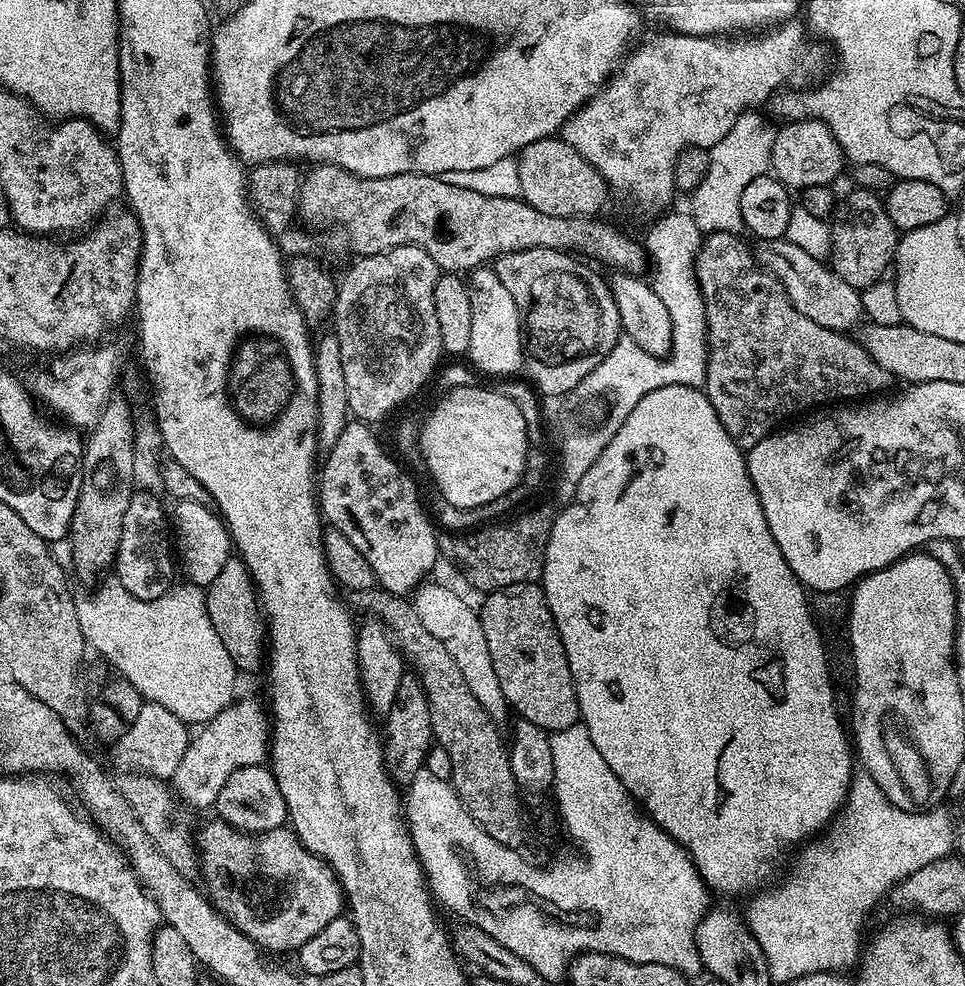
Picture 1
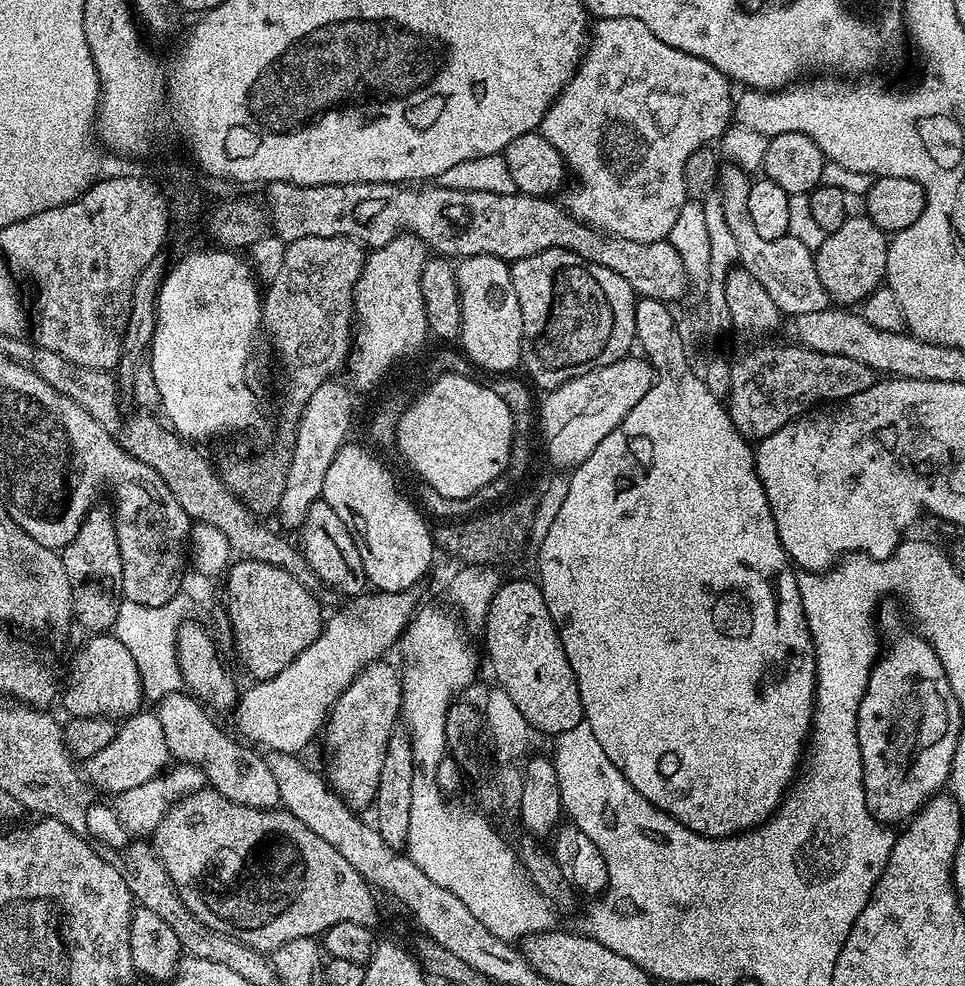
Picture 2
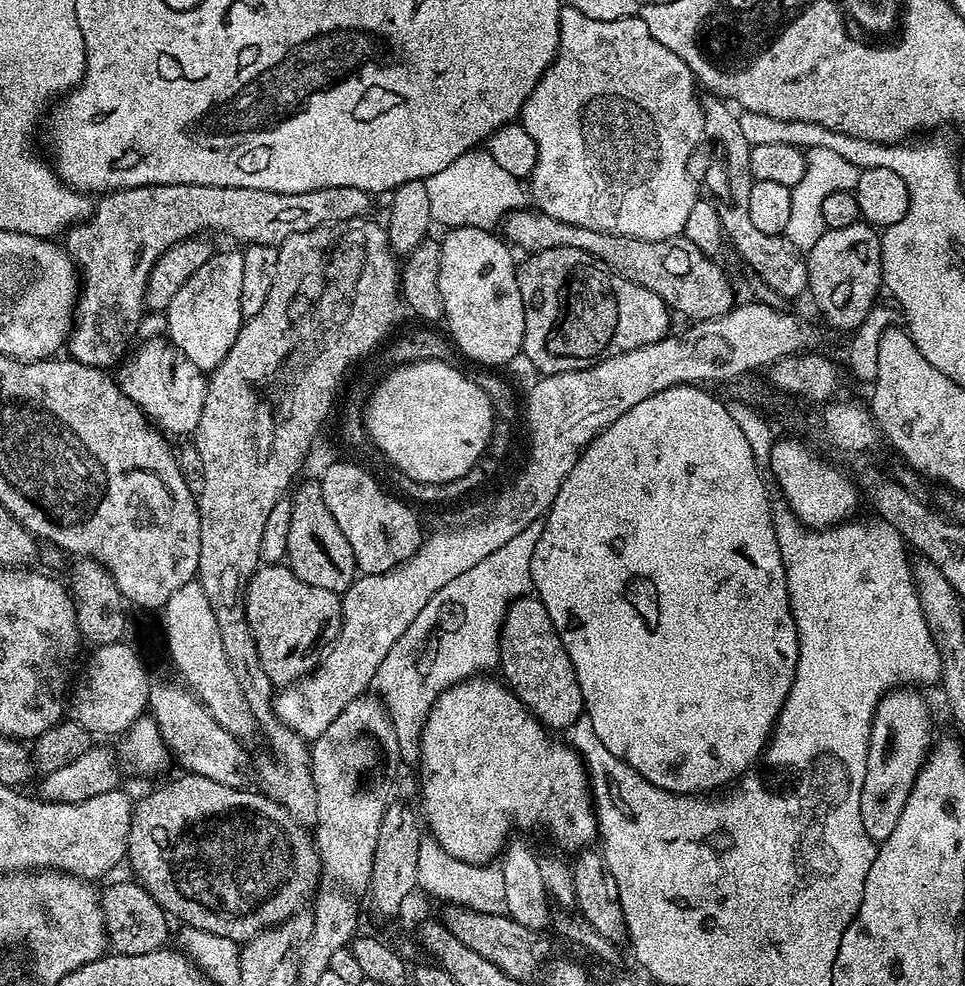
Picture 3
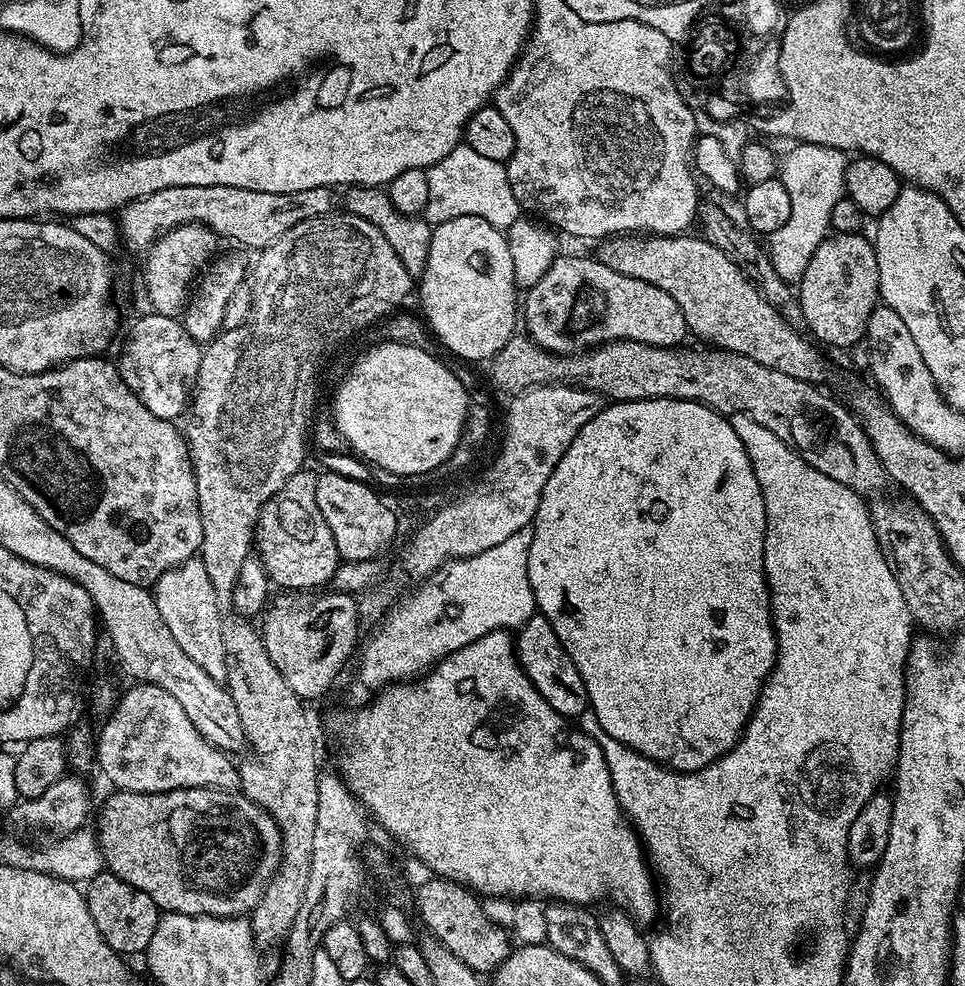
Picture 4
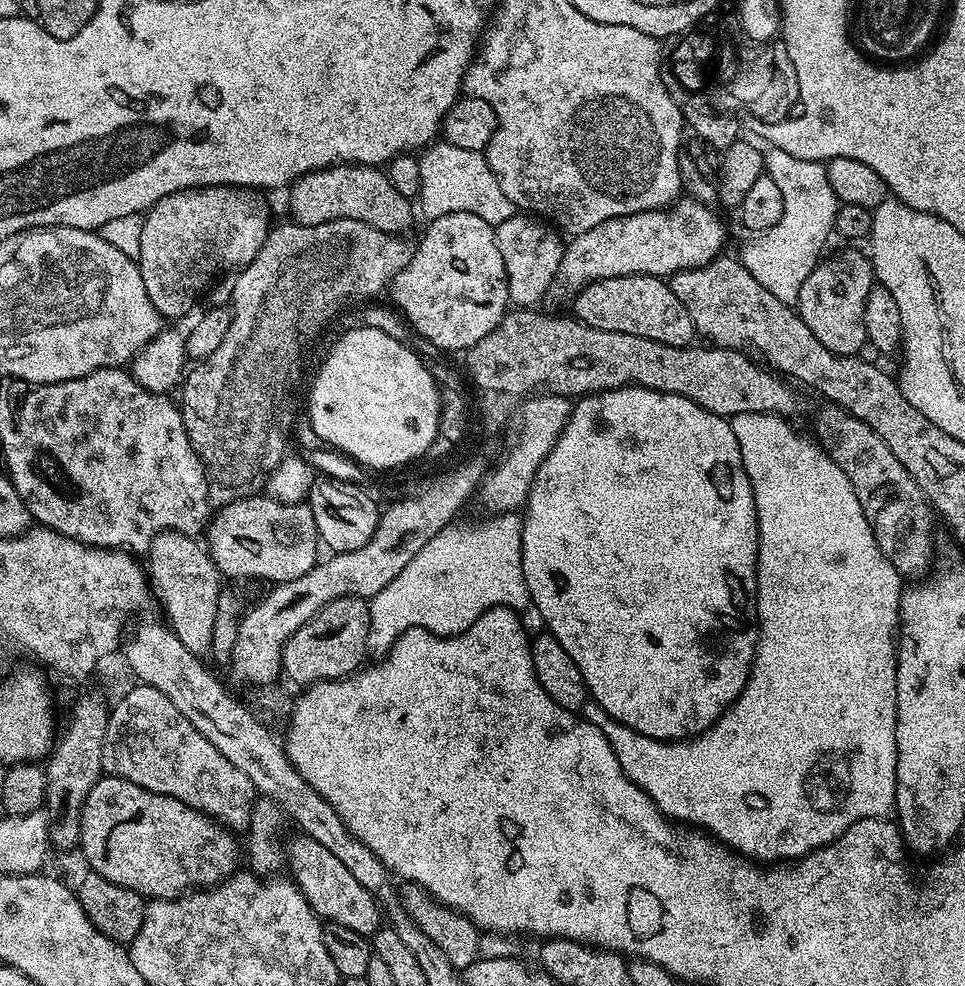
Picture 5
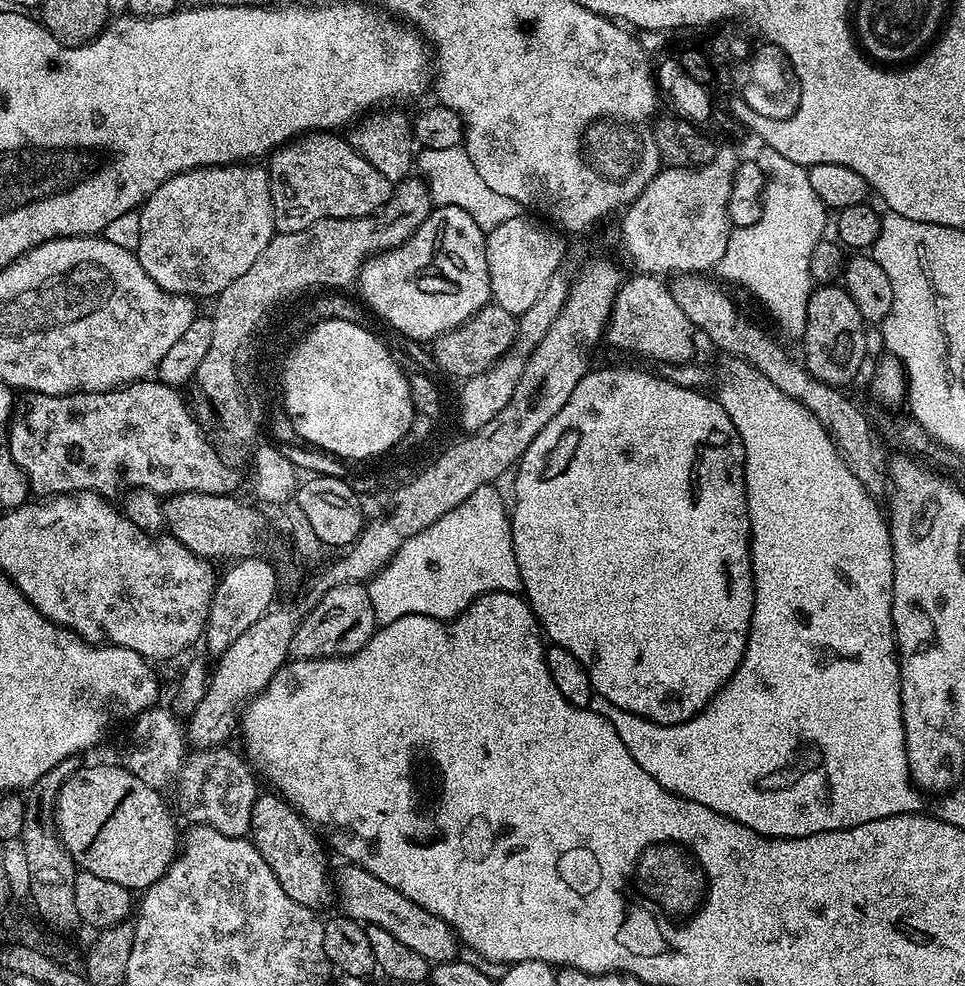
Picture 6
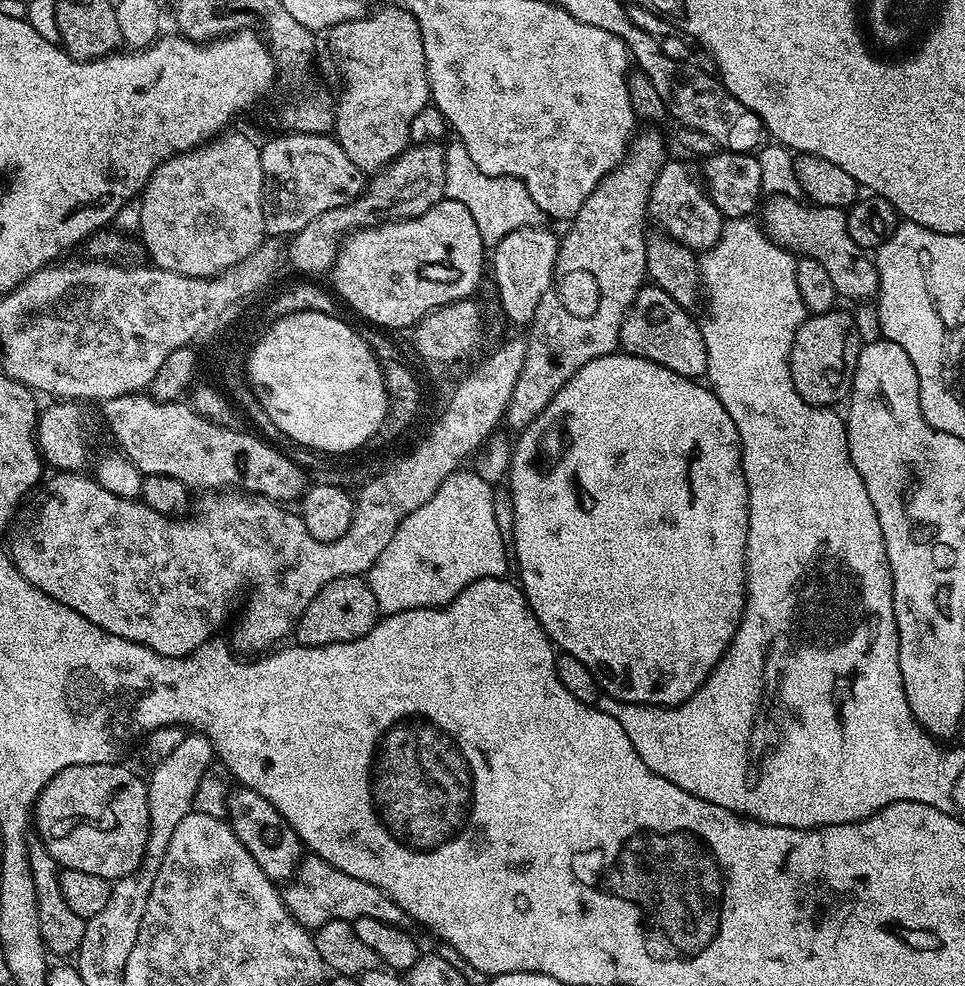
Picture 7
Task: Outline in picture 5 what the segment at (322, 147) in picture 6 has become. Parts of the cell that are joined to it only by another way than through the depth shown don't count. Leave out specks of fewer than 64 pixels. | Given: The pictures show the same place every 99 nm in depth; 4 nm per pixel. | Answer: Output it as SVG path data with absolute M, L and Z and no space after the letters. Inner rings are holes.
M337 164L293 180L287 189L291 219L298 224L321 224L331 220L366 222L383 232L404 234L412 224L414 204L390 182L387 171L370 164Z

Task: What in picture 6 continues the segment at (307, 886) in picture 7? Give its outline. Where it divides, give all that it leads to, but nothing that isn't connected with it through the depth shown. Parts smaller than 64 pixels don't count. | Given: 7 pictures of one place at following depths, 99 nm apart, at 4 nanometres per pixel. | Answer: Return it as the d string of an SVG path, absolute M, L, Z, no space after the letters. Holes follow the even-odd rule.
M345 863L343 867L337 872L335 869L334 872L334 896L335 899L340 899L339 911L343 915L358 920L365 926L381 928L394 934L398 942L410 946L410 950L418 950L418 954L422 954L422 958L426 958L429 965L435 966L457 959L456 931L442 917L438 914L430 914L430 910L422 910L418 902L410 902L406 894L394 890L394 886L386 886L382 878L374 878L370 870L349 863Z

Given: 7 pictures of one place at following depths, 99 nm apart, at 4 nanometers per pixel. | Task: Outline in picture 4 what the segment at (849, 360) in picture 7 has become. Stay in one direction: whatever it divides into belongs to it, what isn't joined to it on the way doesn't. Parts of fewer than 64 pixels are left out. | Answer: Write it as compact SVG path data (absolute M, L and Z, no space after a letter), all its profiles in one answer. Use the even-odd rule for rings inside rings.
M860 232L827 235L802 274L798 299L807 331L821 345L826 344L829 349L855 349L855 344L865 339L868 319L880 300L875 243Z

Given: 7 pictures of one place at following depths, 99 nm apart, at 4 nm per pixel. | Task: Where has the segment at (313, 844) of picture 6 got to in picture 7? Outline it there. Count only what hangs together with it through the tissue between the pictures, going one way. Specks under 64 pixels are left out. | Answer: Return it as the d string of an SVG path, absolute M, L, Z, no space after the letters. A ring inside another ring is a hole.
M236 786L228 793L228 814L226 823L232 827L238 842L250 850L250 858L262 866L262 870L274 882L287 882L296 874L296 869L300 867L302 857L306 849L300 843L298 834L262 794L254 794L254 790L243 786Z

